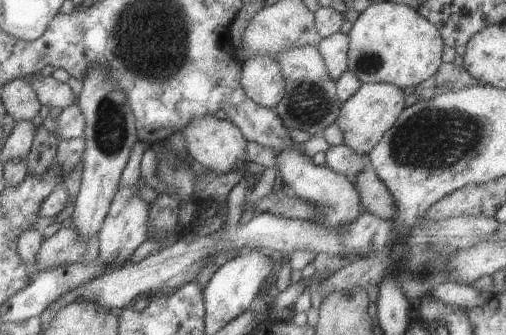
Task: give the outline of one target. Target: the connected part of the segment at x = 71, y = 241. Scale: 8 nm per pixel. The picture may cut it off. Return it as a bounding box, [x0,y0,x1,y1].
[34,226,98,272]

